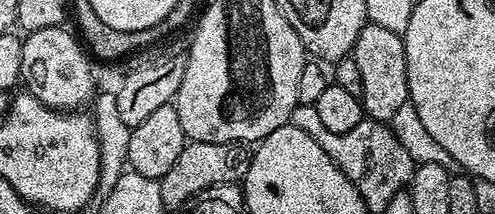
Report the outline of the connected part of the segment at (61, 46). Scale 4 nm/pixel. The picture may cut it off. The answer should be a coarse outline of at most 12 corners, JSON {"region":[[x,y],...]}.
{"region":[[64,25],[30,30],[20,81],[53,110],[94,101],[94,63]]}

